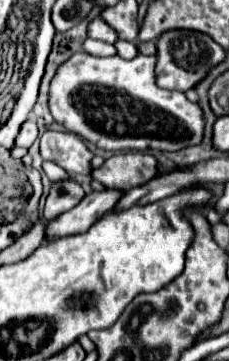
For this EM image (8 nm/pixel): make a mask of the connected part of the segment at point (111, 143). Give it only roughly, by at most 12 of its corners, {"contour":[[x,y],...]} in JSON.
{"contour":[[75,53],[49,111],[107,151],[177,151],[203,113],[155,57]]}

